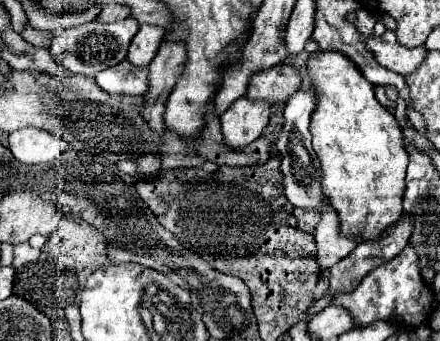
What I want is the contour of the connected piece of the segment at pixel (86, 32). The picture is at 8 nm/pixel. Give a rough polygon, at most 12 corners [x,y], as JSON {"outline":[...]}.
{"outline":[[133,18],[65,28],[53,58],[95,76],[125,60]]}

